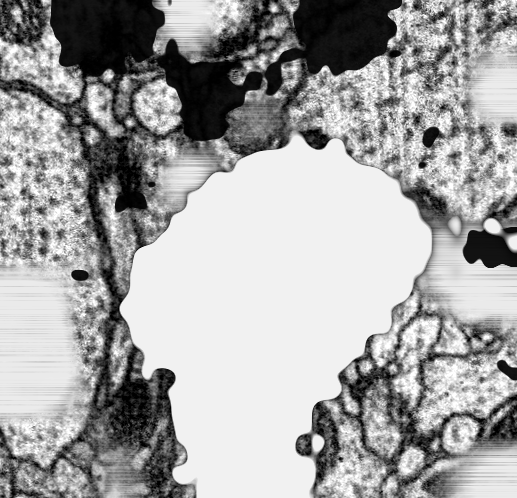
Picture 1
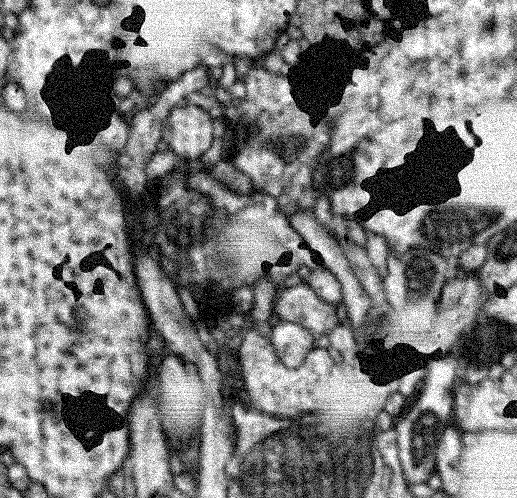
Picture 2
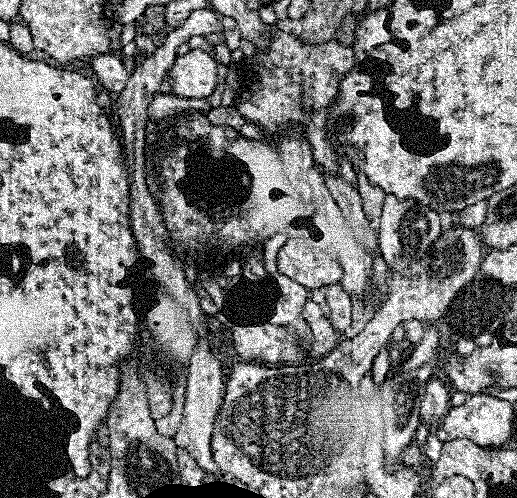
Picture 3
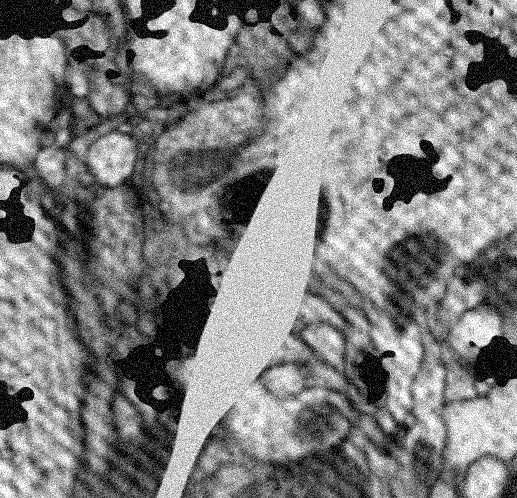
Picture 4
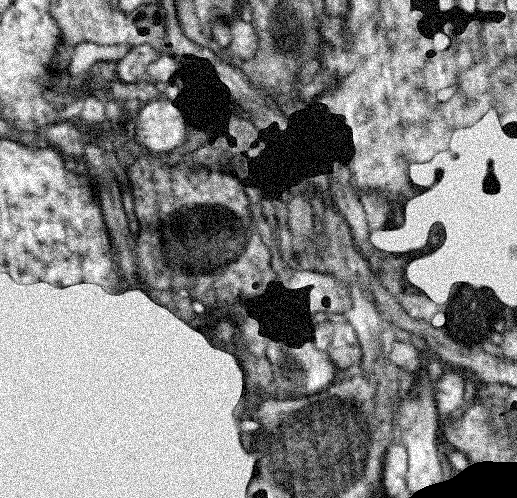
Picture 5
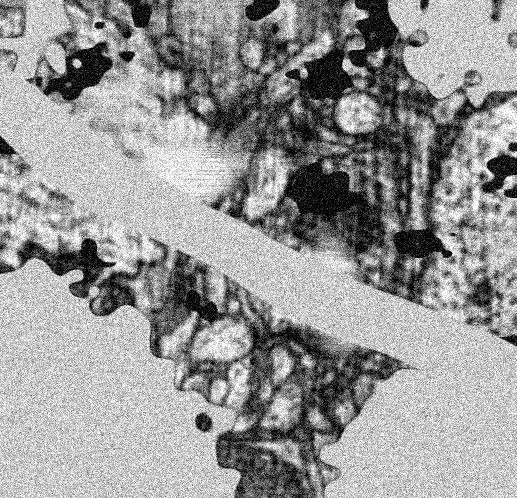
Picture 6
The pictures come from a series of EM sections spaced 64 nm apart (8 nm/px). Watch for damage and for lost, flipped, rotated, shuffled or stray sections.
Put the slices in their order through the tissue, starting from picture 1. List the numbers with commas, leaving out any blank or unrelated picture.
1, 4, 2, 3, 6, 5

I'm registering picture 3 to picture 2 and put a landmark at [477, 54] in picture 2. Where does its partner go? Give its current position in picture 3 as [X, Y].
[483, 17]

